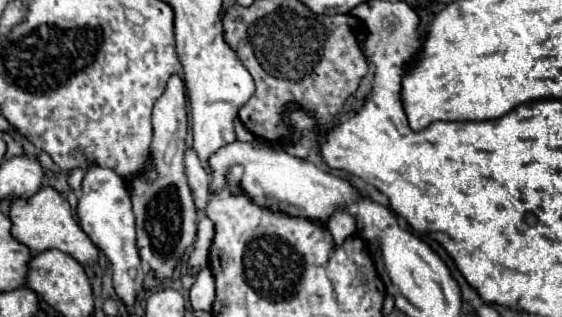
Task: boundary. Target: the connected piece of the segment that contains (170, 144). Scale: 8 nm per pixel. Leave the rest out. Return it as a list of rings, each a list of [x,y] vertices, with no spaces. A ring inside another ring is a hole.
[[[173,74],[167,82],[163,96],[155,102],[152,111],[153,142],[151,142],[151,158],[157,168],[157,180],[153,184],[143,182],[139,176],[129,180],[129,192],[133,202],[133,212],[137,218],[137,246],[139,256],[149,264],[149,268],[159,278],[167,278],[173,274],[175,264],[181,260],[187,246],[195,242],[195,220],[197,210],[193,204],[191,188],[185,176],[183,154],[185,142],[183,136],[187,132],[187,92],[185,82],[179,74]]]

